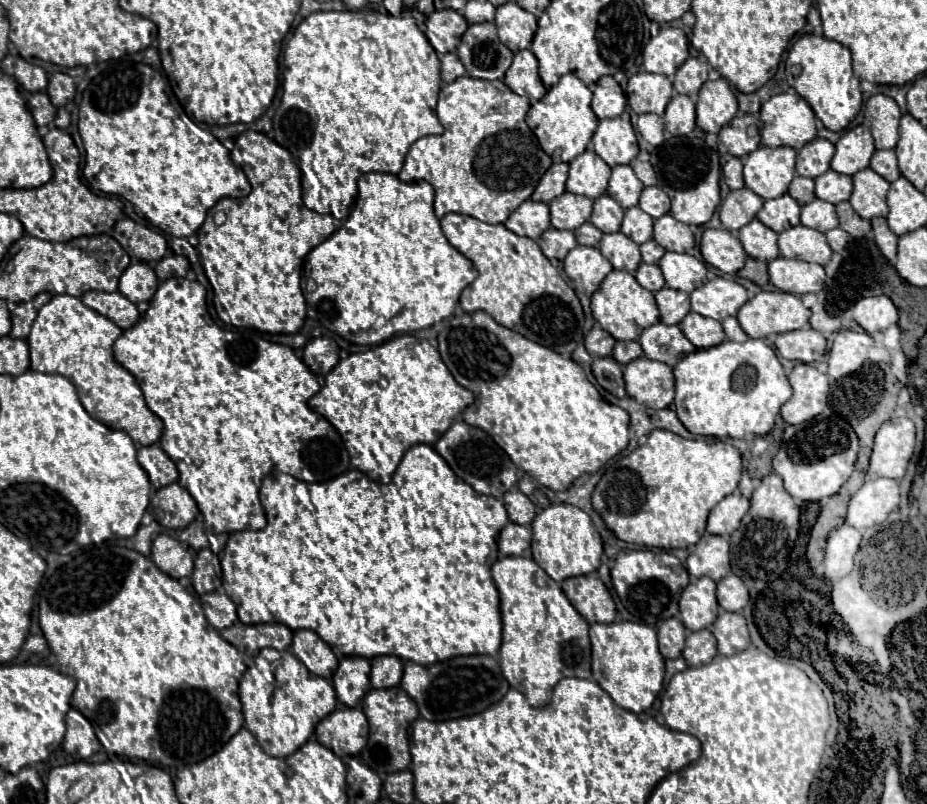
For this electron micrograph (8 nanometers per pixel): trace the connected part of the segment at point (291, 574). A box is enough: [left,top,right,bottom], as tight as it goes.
[221,444,508,666]

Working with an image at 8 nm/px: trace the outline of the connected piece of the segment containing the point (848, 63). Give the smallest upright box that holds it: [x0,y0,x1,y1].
[786,34,862,132]

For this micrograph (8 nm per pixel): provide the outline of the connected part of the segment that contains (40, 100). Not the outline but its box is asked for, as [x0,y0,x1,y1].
[28,92,56,126]

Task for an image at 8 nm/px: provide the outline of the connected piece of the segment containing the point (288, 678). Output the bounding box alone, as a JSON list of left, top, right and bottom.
[240,648,336,758]

